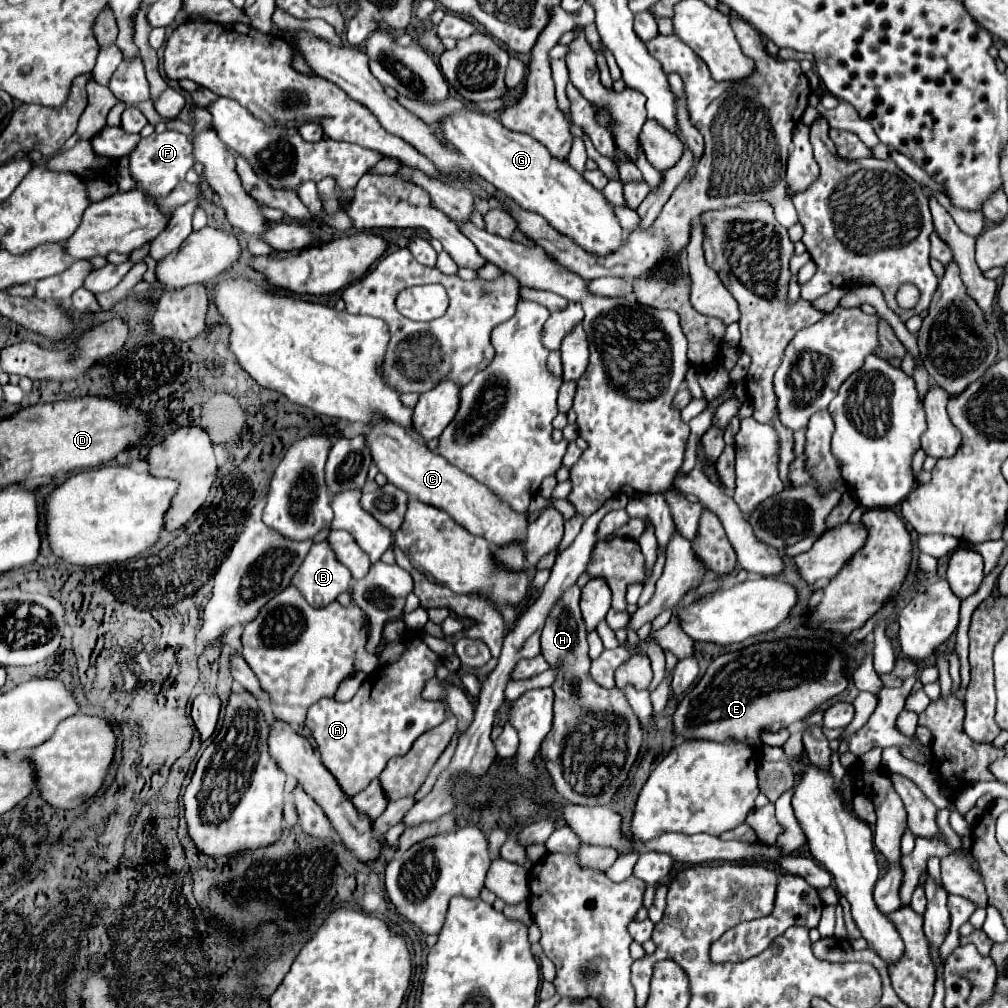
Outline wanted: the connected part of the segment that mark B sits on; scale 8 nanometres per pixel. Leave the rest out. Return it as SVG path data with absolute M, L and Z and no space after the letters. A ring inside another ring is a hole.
M320 541L308 551L300 571L292 579L292 585L300 589L312 607L322 607L348 591L350 579L350 571L336 559L330 543Z

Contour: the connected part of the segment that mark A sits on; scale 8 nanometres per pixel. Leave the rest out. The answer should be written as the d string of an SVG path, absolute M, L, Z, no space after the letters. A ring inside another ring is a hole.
M408 635L404 643L406 649L400 659L372 671L350 701L340 703L336 699L320 699L308 709L306 725L318 743L320 757L348 797L360 793L374 777L378 777L388 759L406 755L422 733L446 719L444 701L426 701L420 697L424 683L436 677L442 657L414 635Z

